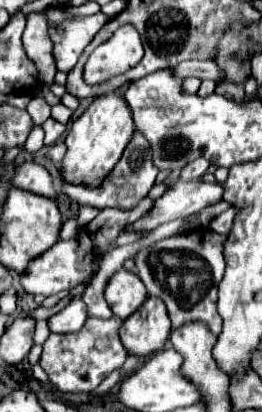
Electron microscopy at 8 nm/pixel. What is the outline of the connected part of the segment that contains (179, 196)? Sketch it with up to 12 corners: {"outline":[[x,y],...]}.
{"outline":[[177,180],[131,230],[155,230],[221,202],[223,184]]}

